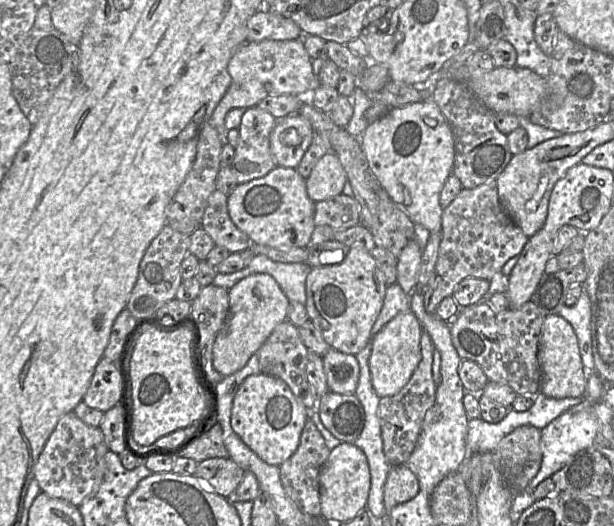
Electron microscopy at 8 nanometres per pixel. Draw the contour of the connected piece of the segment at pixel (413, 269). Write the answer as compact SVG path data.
M412 239L397 258L397 283L406 294L411 295L417 288L422 252L418 243Z

